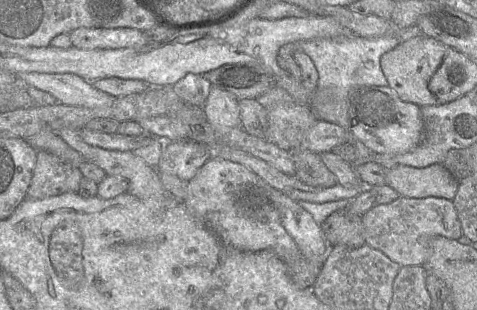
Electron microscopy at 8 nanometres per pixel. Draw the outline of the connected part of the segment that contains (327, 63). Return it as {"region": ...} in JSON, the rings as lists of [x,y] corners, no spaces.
{"region":[[[352,32],[334,38],[315,38],[295,42],[297,51],[304,52],[313,61],[318,72],[317,87],[336,93],[338,101],[337,125],[349,129],[349,92],[356,87],[388,86],[380,59],[383,54],[396,47],[401,41],[396,37],[380,36],[367,38]]]}

